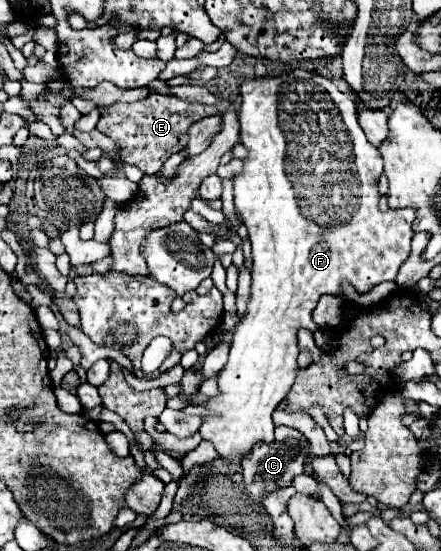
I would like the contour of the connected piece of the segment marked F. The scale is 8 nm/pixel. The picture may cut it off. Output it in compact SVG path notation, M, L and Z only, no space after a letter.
M293 69L285 75L279 77L253 77L253 79L245 79L241 83L241 107L239 107L239 123L241 123L241 131L239 131L239 141L241 145L247 149L247 157L243 159L243 171L237 173L233 177L233 185L235 185L235 207L237 213L243 219L243 225L249 231L249 239L253 245L253 285L251 285L251 301L247 307L247 317L237 325L235 329L235 337L231 341L231 351L229 351L229 361L223 367L223 371L217 377L217 395L209 397L203 407L209 411L209 415L203 417L203 425L199 429L199 435L205 441L211 441L219 453L221 459L233 463L233 461L243 461L245 455L259 443L273 443L273 421L271 421L271 413L275 411L275 407L285 399L285 395L289 393L293 381L295 381L295 371L297 371L297 331L301 327L317 331L317 325L311 319L311 311L315 309L317 301L321 295L335 295L341 297L343 295L343 281L347 281L349 285L355 287L357 293L367 293L371 291L377 283L383 281L397 281L397 273L399 267L403 265L403 261L409 257L409 245L411 245L411 237L413 237L413 221L415 221L415 213L413 209L405 207L405 209L389 209L387 213L381 213L377 207L377 179L383 173L383 159L379 155L379 151L365 139L365 133L361 131L361 125L357 123L357 111L355 111L355 103L353 99L343 93L335 81L319 77L315 71L307 71L307 69Z

